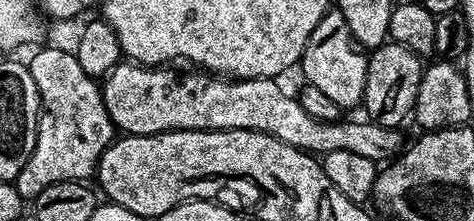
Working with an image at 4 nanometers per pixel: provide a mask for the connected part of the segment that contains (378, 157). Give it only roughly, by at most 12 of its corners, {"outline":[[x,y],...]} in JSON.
{"outline":[[120,61],[101,89],[116,131],[256,130],[376,164],[403,130],[322,122],[274,78]]}

